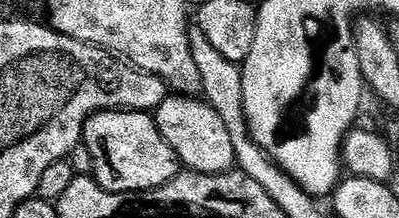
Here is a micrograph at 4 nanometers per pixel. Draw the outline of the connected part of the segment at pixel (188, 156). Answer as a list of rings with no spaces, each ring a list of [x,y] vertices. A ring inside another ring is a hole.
[[[168,94],[154,109],[153,124],[177,161],[189,171],[212,175],[229,171],[236,162],[230,134],[222,119],[203,99],[183,94]],[[176,120],[206,120],[206,124],[176,124]]]

